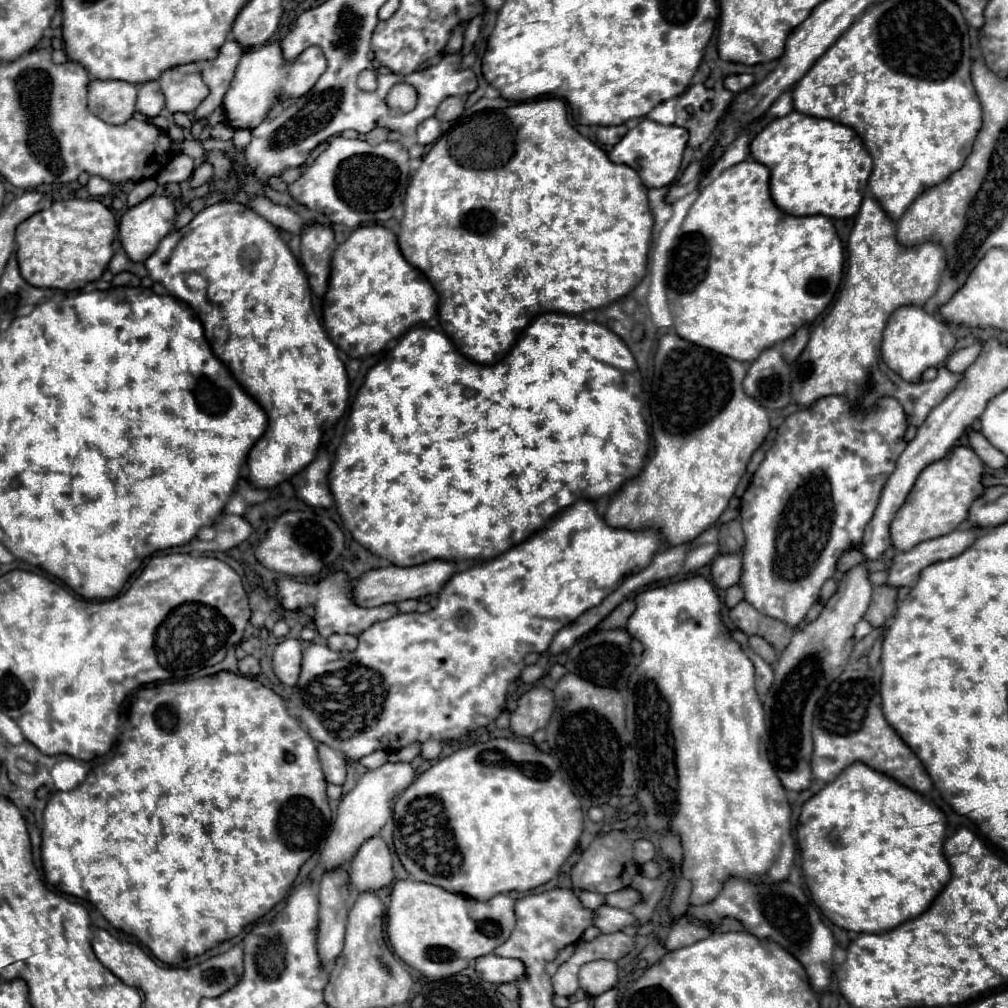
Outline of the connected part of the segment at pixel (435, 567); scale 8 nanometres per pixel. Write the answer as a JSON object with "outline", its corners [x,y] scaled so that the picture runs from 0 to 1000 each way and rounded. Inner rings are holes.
{"outline":[[[431,555],[419,561],[411,561],[411,563],[381,563],[381,564],[371,564],[365,566],[359,574],[353,576],[351,580],[351,596],[357,602],[375,602],[381,598],[397,598],[403,594],[417,594],[423,590],[431,590],[438,584],[438,580],[452,568],[452,559],[448,557],[438,557],[438,555]]]}

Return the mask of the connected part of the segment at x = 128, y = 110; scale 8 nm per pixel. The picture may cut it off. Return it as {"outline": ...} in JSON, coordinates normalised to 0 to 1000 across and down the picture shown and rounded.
{"outline":[[[91,78],[87,84],[87,108],[105,122],[125,122],[133,112],[135,84],[125,80]]]}

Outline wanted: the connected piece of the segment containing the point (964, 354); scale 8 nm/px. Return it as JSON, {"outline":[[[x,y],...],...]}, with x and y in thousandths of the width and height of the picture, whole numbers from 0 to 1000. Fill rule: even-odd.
{"outline":[[[966,340],[962,344],[956,344],[956,346],[950,346],[946,350],[942,350],[942,354],[938,356],[938,364],[946,370],[956,370],[960,362],[964,362],[972,350],[974,342],[972,340]]]}

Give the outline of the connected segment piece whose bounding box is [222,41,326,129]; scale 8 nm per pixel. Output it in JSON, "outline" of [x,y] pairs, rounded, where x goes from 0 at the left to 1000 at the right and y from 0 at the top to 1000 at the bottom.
{"outline":[[[266,41],[256,49],[244,51],[236,63],[232,80],[228,82],[228,88],[220,98],[220,110],[224,114],[224,122],[232,128],[256,126],[264,118],[264,112],[268,112],[274,100],[304,94],[321,70],[323,70],[323,57],[315,47],[306,47],[292,61],[282,59],[276,41]]]}

